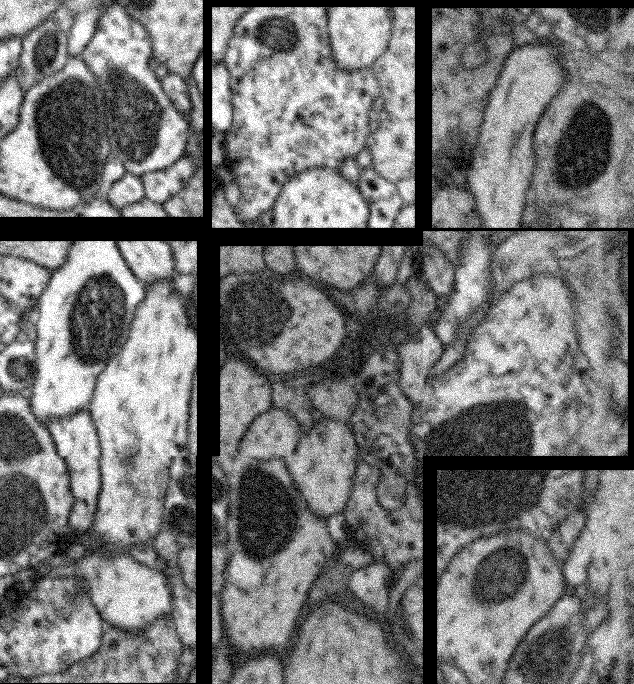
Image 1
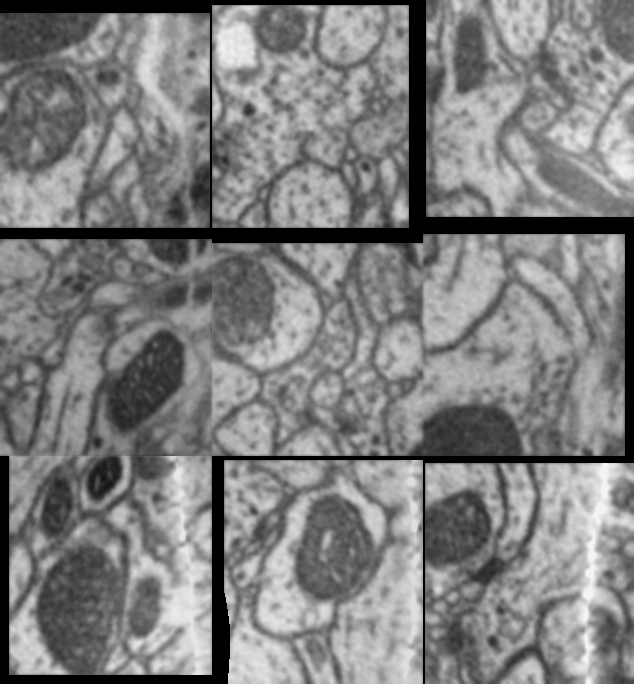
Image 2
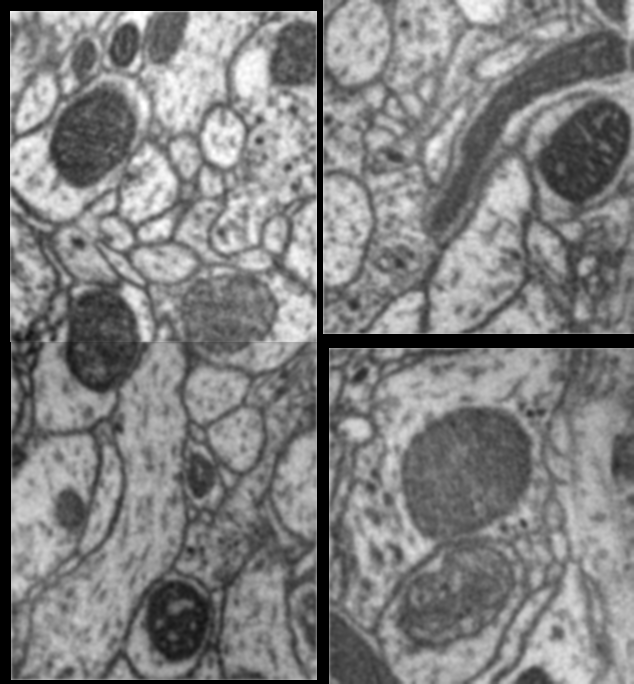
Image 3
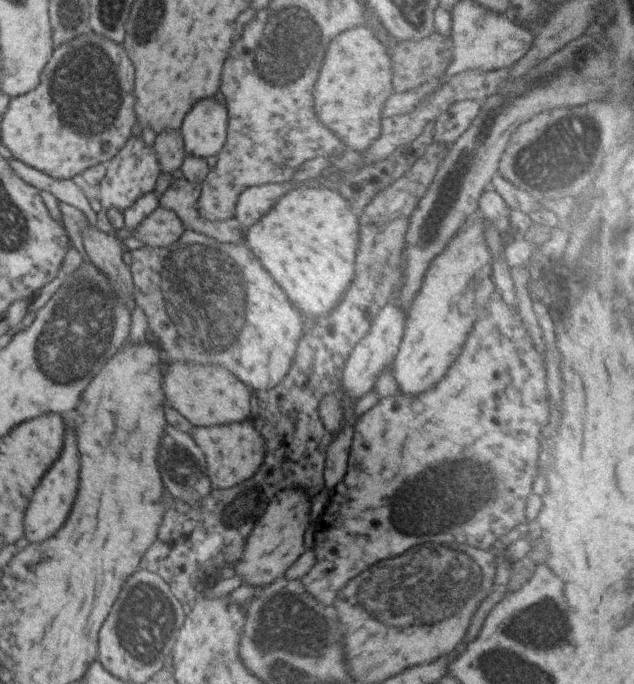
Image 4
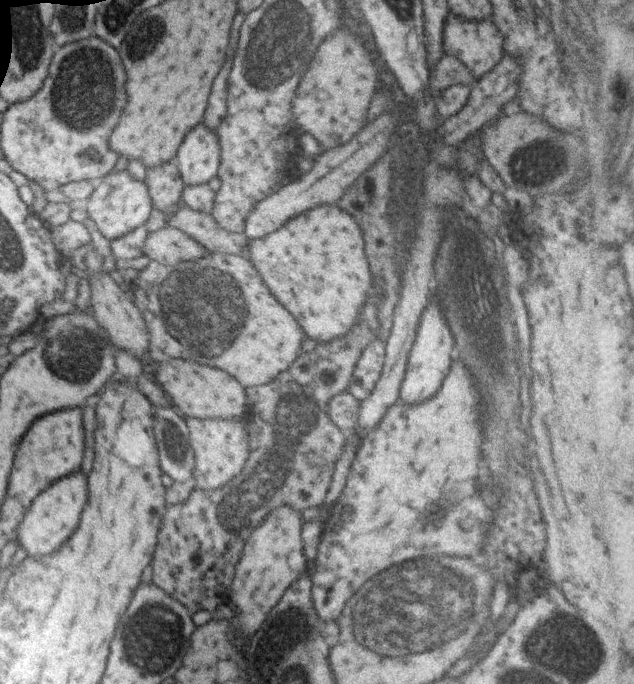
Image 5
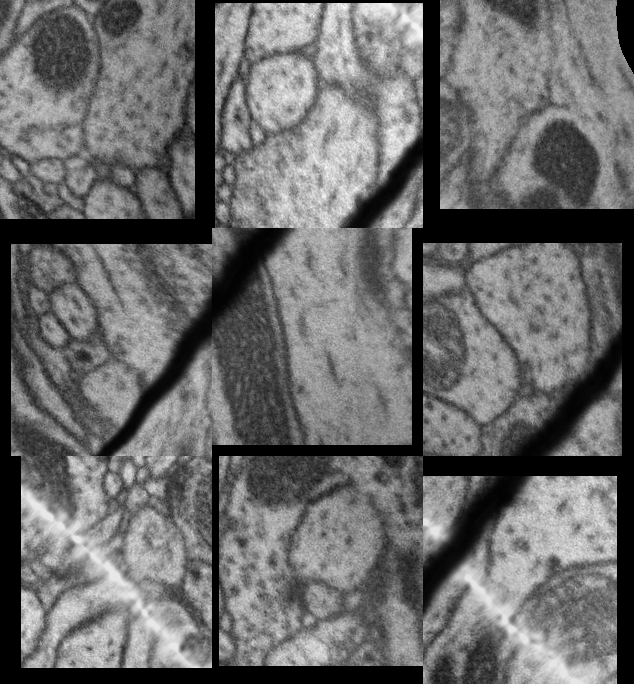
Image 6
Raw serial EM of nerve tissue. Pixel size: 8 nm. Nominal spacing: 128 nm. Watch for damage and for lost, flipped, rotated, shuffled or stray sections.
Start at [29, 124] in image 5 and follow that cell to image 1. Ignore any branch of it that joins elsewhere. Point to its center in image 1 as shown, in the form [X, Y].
[55, 157]

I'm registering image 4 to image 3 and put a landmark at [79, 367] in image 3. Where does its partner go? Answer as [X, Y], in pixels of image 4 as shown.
[52, 354]

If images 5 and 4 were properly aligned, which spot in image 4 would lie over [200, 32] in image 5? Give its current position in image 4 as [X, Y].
[203, 22]

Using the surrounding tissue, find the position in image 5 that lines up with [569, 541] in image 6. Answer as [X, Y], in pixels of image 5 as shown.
[394, 543]

